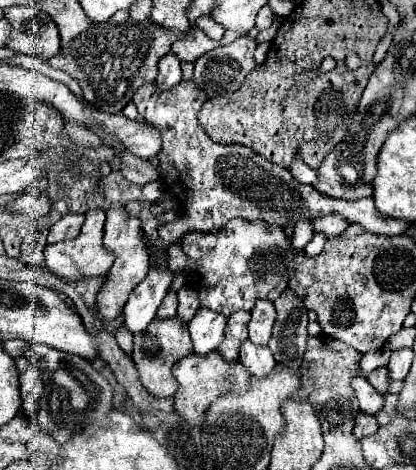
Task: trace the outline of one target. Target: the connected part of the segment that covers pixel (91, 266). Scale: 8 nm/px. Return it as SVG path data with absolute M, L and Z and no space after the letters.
M91 209L85 215L87 215L87 219L85 219L83 229L81 229L77 239L45 247L45 265L51 273L57 273L59 277L65 277L65 279L73 279L73 277L101 277L111 269L115 255L103 247L105 211L103 209Z

